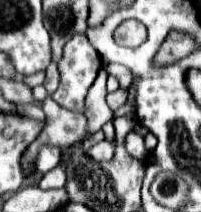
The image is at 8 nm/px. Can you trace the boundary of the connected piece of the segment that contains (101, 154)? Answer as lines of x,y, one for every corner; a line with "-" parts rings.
103,139
101,143
97,143
89,149
89,157
93,157
95,161
109,161
113,157
113,151
115,151
115,143

